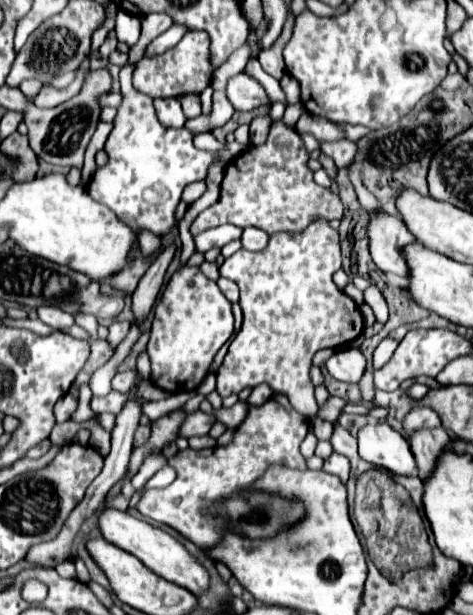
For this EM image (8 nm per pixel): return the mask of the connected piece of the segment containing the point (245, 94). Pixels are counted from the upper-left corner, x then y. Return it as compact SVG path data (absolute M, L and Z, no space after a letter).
M238 73L228 79L226 97L236 111L250 111L264 103L270 103L264 87L248 73Z

